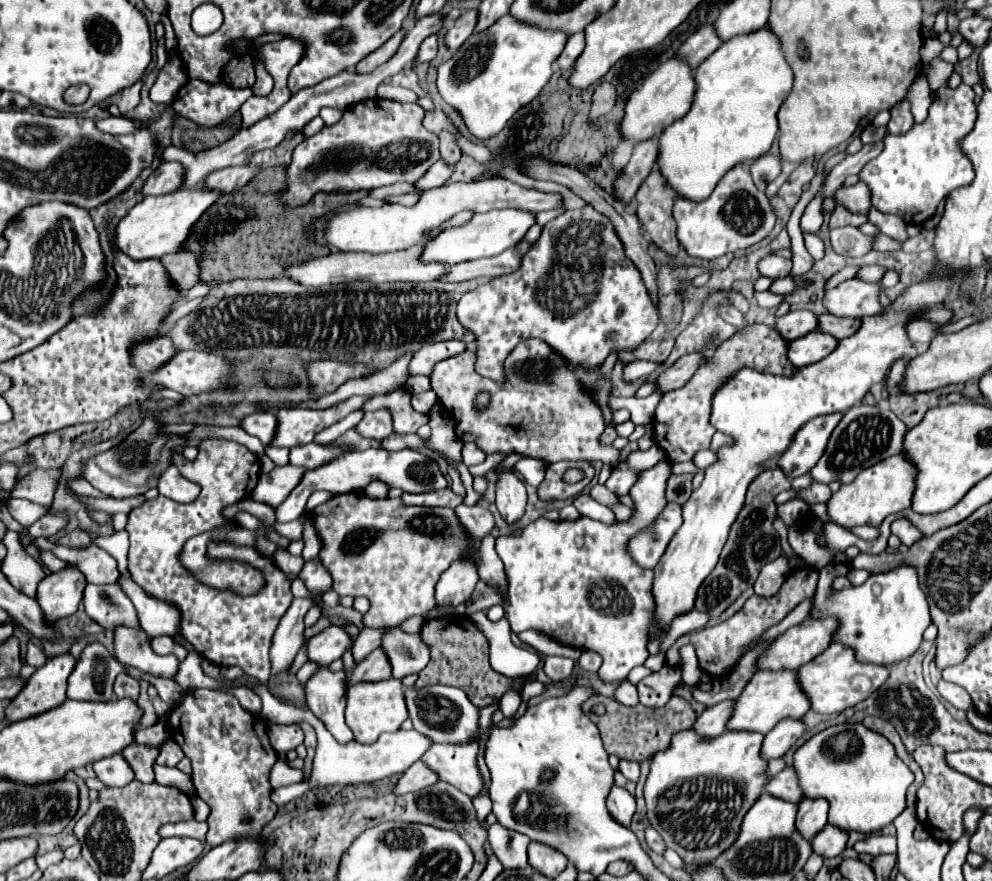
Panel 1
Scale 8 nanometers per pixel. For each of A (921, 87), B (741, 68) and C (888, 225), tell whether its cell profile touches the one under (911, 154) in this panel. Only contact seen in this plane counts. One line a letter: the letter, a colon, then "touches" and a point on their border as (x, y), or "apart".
A: touches (928, 111)
B: apart
C: touches (891, 213)

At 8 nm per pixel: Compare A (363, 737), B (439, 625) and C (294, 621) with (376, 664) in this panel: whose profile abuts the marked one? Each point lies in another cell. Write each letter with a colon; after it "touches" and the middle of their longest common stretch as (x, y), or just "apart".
A: touches (369, 681)
B: apart
C: apart

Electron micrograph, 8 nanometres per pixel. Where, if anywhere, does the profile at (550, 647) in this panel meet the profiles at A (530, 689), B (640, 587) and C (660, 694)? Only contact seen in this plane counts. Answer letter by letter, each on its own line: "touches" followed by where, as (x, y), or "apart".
A: apart
B: touches (553, 638)
C: apart

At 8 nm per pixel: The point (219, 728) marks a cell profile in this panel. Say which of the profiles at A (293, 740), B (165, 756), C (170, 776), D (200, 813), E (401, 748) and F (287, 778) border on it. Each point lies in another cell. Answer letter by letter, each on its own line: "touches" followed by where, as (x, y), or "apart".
A: touches (269, 740)
B: touches (179, 745)
C: touches (193, 785)
D: touches (205, 803)
E: touches (272, 801)
F: touches (269, 774)

